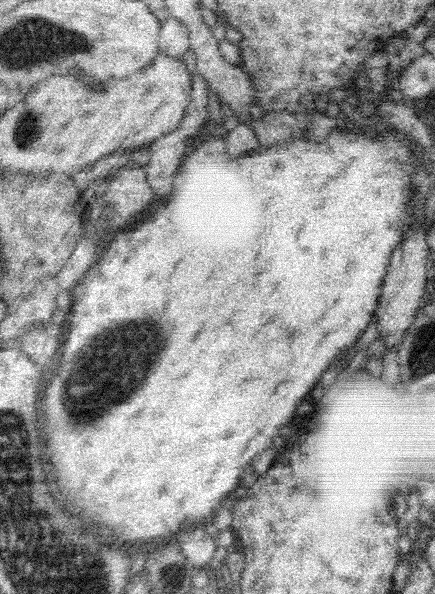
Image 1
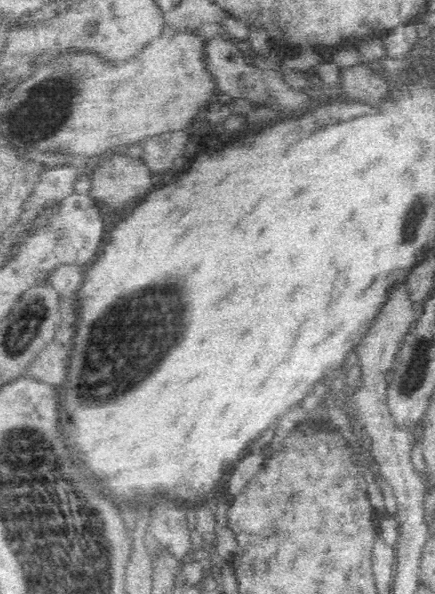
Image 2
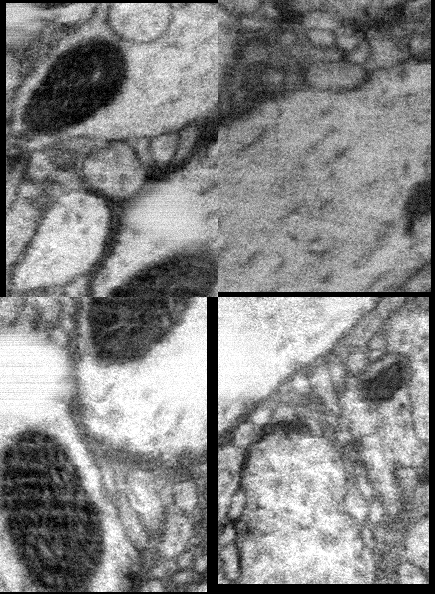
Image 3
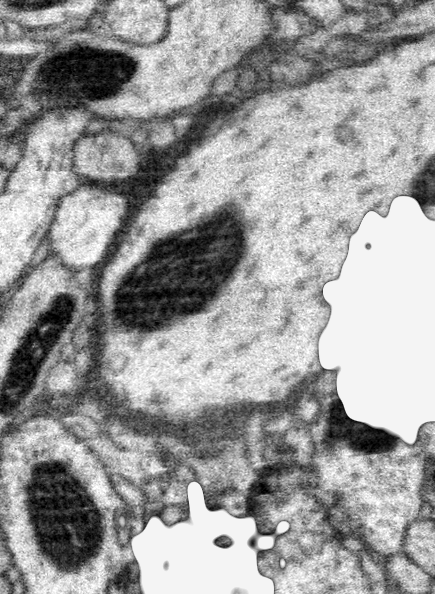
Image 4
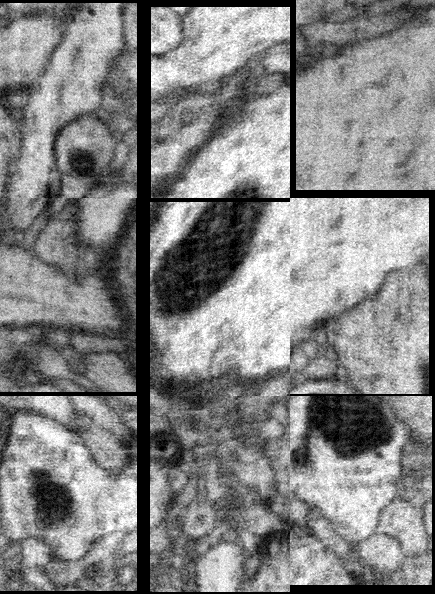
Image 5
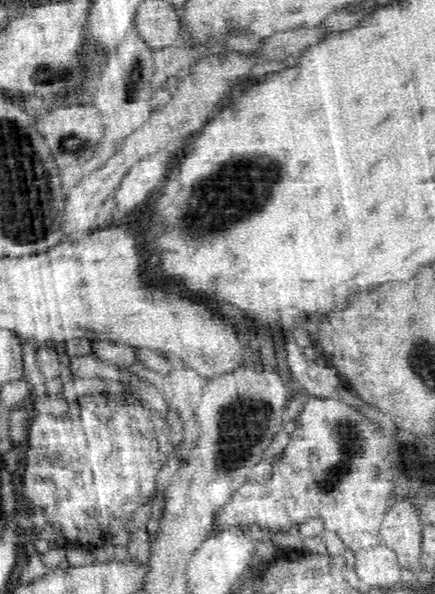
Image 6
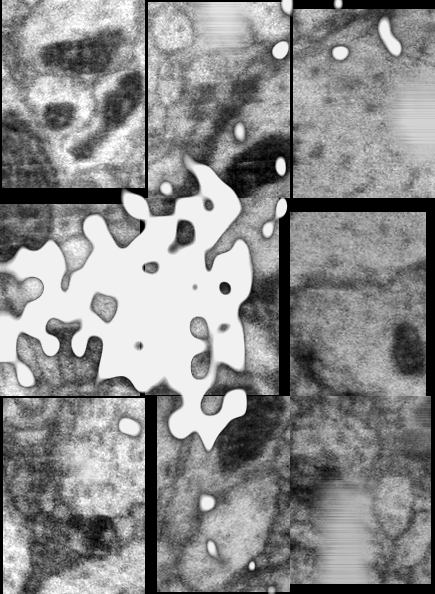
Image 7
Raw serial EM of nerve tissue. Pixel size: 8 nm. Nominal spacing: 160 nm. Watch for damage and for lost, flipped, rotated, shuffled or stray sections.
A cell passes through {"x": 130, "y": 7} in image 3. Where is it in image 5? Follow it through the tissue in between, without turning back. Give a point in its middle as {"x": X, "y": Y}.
{"x": 159, "y": 28}

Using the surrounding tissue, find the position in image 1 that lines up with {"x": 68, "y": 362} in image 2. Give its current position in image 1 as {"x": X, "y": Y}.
{"x": 67, "y": 358}

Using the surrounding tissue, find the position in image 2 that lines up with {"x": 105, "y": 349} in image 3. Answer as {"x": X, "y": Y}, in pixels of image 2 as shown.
{"x": 110, "y": 358}

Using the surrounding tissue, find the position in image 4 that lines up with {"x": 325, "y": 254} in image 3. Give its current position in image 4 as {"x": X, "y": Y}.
{"x": 331, "y": 252}

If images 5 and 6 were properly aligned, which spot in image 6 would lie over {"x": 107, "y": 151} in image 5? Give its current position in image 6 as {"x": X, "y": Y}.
{"x": 111, "y": 143}

